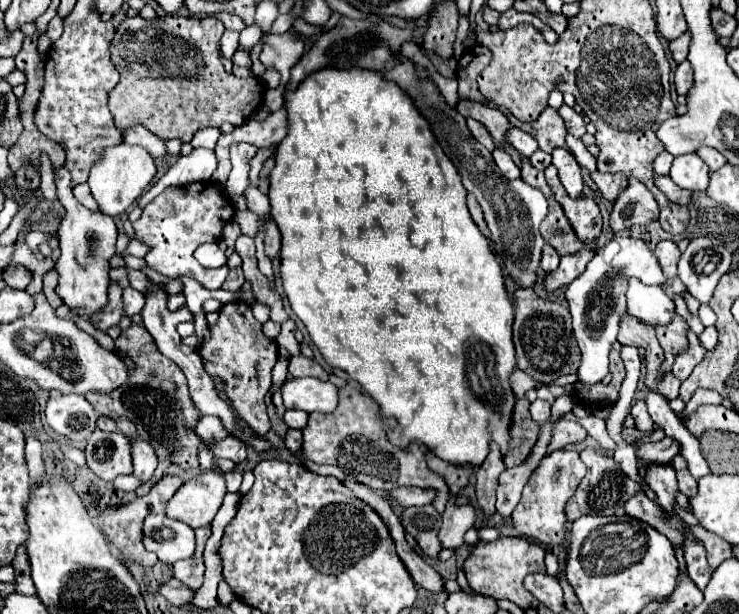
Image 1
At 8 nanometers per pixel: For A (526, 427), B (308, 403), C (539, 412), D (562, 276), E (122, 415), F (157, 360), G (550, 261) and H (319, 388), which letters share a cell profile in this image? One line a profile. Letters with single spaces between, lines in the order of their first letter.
A
B H
C
D
E F
G

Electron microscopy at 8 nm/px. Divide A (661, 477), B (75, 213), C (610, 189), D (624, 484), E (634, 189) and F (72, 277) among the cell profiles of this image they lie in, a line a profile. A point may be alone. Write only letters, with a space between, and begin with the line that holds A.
A
B F
C
D
E

